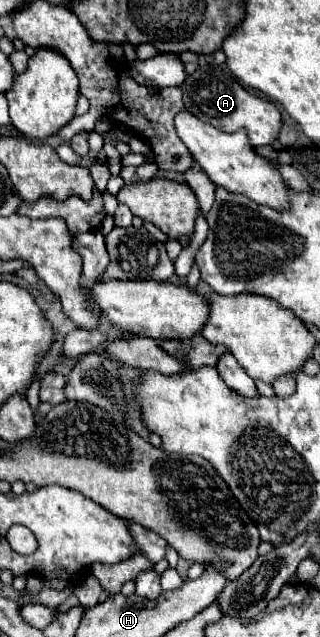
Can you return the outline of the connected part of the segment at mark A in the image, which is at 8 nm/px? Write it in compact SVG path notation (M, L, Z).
M204 65L196 73L188 75L188 79L182 83L180 89L184 91L186 109L194 117L202 119L204 123L210 123L212 127L228 131L228 133L246 129L250 143L254 147L272 145L278 139L278 133L282 127L282 115L280 115L278 107L274 103L264 101L258 95L252 95L250 91L246 91L228 69L218 67L218 65Z

